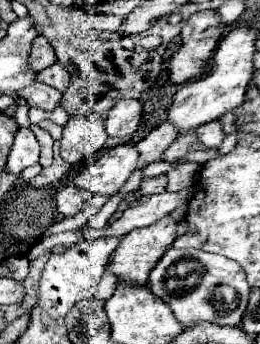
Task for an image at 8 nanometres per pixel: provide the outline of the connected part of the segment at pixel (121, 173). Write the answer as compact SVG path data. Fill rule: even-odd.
M119 144L109 148L99 160L95 160L85 172L73 178L75 188L83 188L91 194L111 196L119 192L123 182L135 170L137 152L131 144Z

